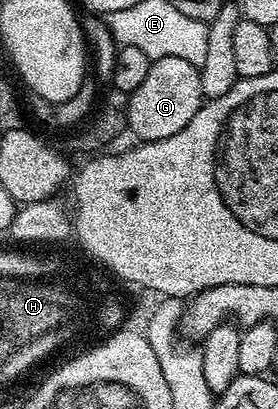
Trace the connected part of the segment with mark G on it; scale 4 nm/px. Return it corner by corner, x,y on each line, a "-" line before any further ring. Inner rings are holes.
164,56
151,61
148,76
129,96
126,125
129,133
142,142
164,140
168,136
176,136
196,116
202,107
203,96
200,88
198,67
188,64
188,60
180,60
180,56

